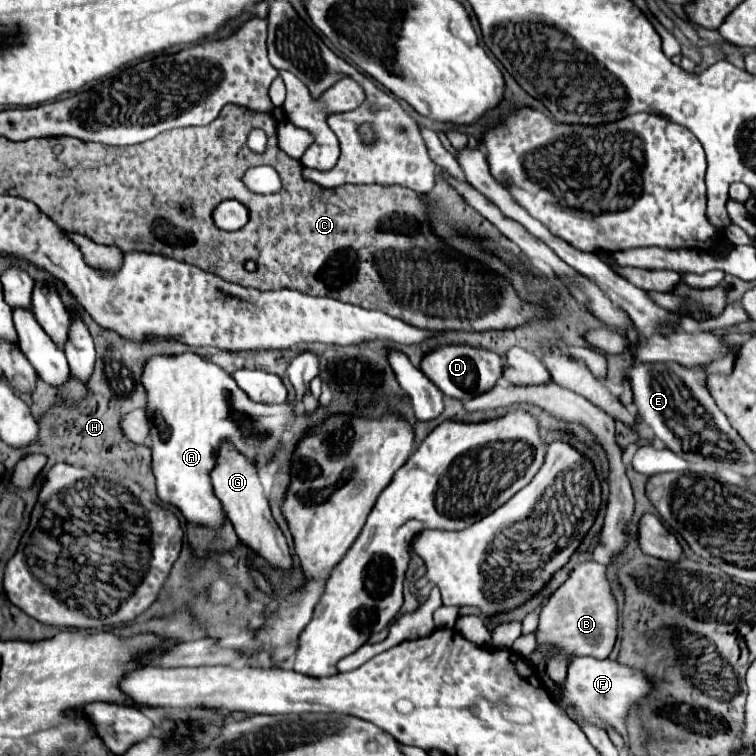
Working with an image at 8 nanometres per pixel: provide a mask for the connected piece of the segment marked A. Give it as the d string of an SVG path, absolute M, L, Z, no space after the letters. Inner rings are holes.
M185 352L179 356L153 356L143 366L141 384L145 384L147 392L147 418L149 418L149 436L151 436L151 452L153 452L153 474L157 478L157 494L161 502L177 506L189 522L205 524L209 528L219 528L225 520L223 508L213 494L211 478L207 472L213 470L215 454L221 440L229 440L239 452L249 458L257 456L257 440L263 438L271 428L283 430L287 428L289 420L295 416L295 406L301 402L303 392L319 374L319 356L315 352L299 352L287 369L287 374L293 387L296 389L297 402L295 404L281 404L281 406L267 406L257 404L247 398L247 394L235 384L235 380L221 370L217 364L205 360L203 356Z

